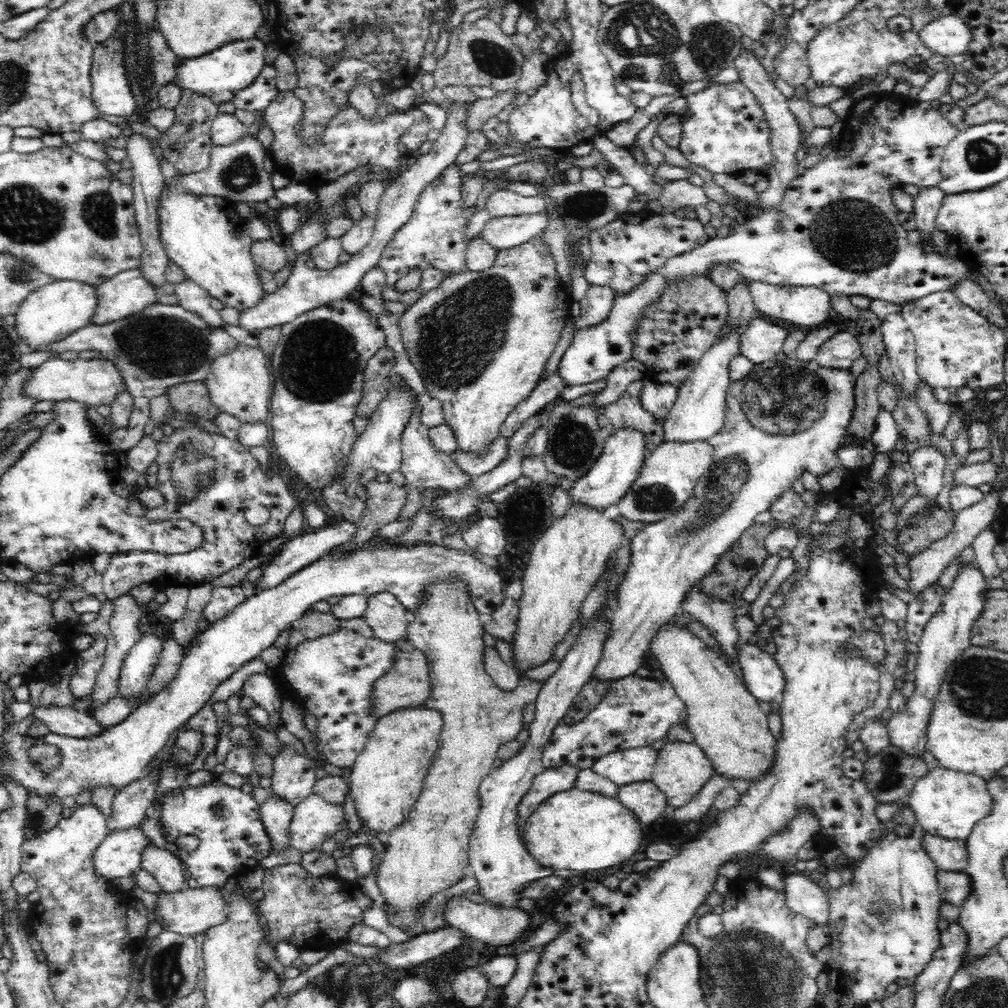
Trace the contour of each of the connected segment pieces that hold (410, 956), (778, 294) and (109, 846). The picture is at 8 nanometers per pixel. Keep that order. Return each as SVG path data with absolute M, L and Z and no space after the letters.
M446 924L435 931L412 936L403 943L392 943L382 948L381 955L374 960L387 964L390 970L411 969L426 960L452 952L466 936L466 932Z
M752 281L749 284L749 290L753 298L754 306L758 312L773 320L782 320L782 322L788 322L788 324L805 326L807 329L824 323L833 309L831 295L820 288L782 287Z
M140 826L116 829L109 832L108 836L94 850L94 873L102 875L102 877L108 877L110 880L130 876L132 872L140 869L142 852L148 848L150 842L150 839L144 834Z

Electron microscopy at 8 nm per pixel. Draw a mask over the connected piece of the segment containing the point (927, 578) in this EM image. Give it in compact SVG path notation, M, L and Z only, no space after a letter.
M992 487L990 492L982 497L982 500L979 500L974 506L960 510L956 514L955 525L944 538L932 543L924 552L910 557L908 564L910 568L910 579L908 579L910 588L908 591L916 596L925 588L937 582L942 574L942 570L950 562L954 562L966 546L972 546L972 542L974 542L977 534L989 528L989 524L994 520L994 514L996 514L996 507L999 502L1000 493L998 493L998 489Z

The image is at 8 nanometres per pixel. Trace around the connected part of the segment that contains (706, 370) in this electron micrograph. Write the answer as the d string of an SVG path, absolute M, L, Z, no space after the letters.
M744 328L718 338L698 360L689 377L678 387L677 397L668 418L663 420L663 442L696 442L708 440L723 428L727 388L731 383L729 362L740 355L740 337Z

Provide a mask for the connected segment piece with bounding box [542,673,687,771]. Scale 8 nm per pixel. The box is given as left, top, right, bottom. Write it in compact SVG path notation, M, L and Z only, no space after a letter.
M632 673L612 683L607 694L600 700L600 703L586 716L572 726L558 724L554 728L550 740L545 744L542 752L542 767L544 771L550 768L559 768L564 764L570 764L576 769L592 769L594 764L610 752L619 752L629 750L629 748L640 748L642 746L651 746L656 740L665 740L668 730L676 724L687 724L686 707L684 702L676 695L674 686L668 680L653 680L640 678Z

